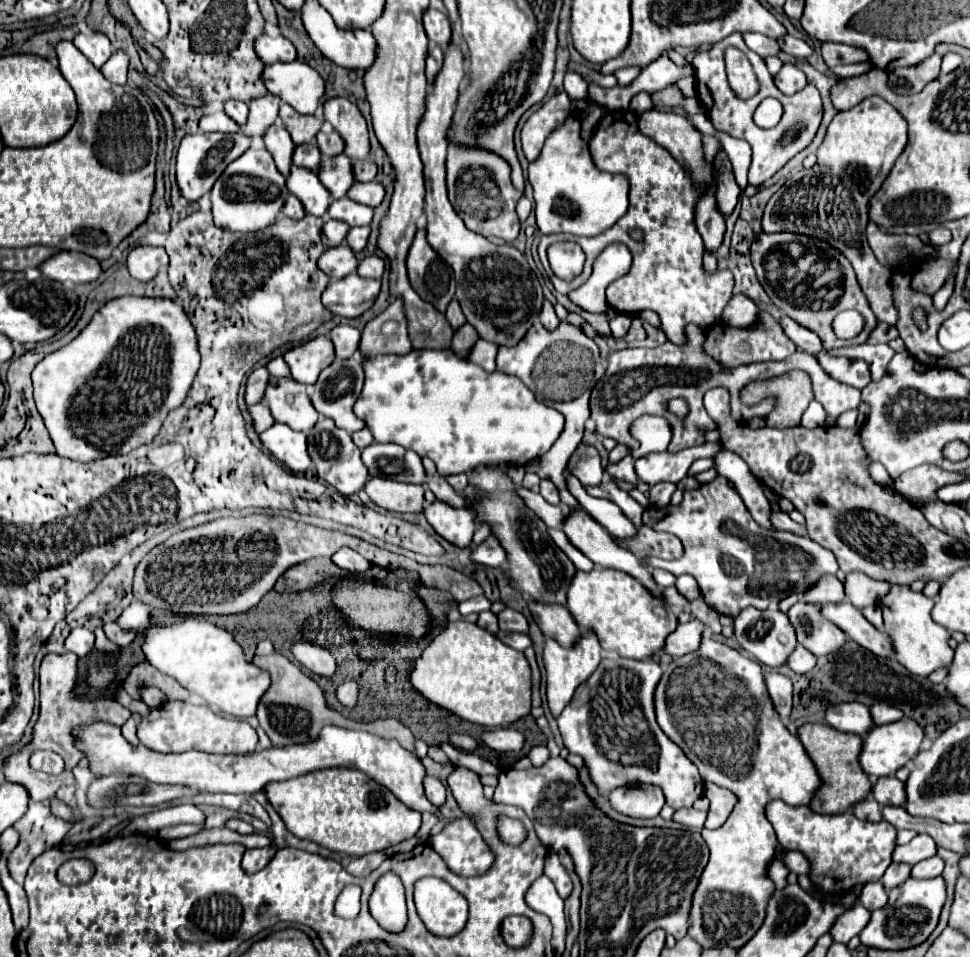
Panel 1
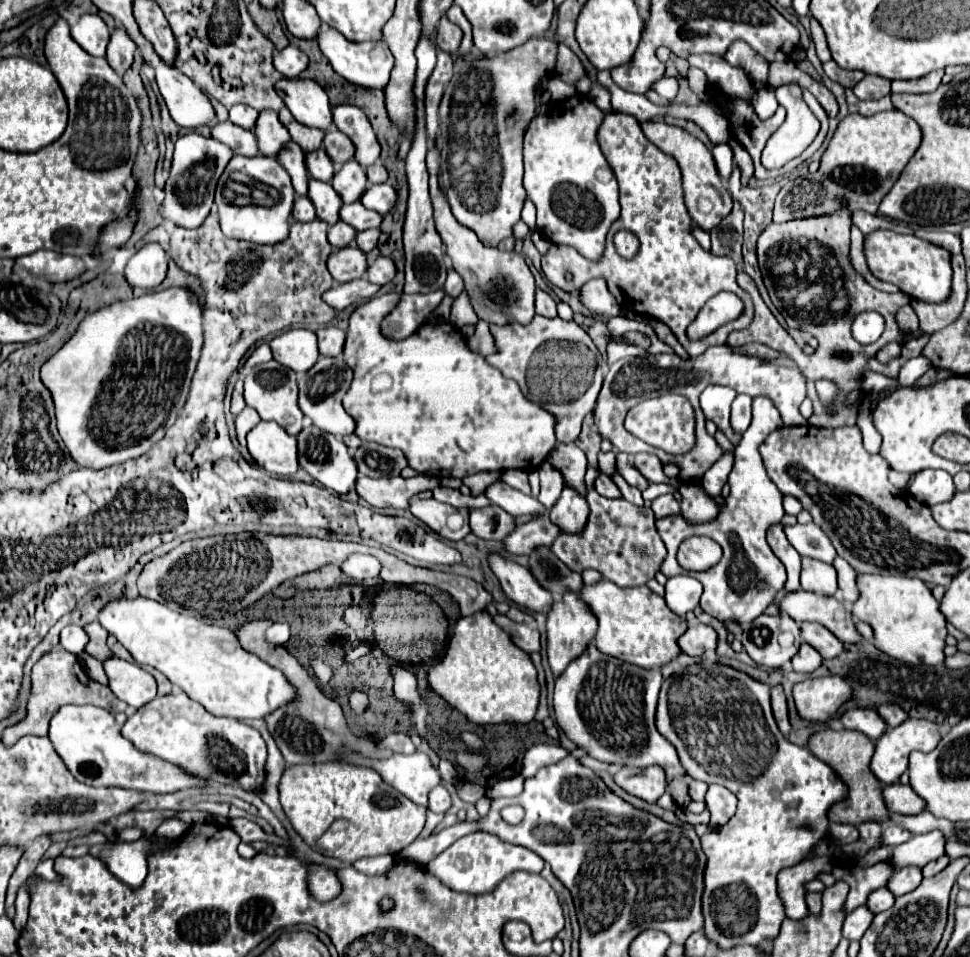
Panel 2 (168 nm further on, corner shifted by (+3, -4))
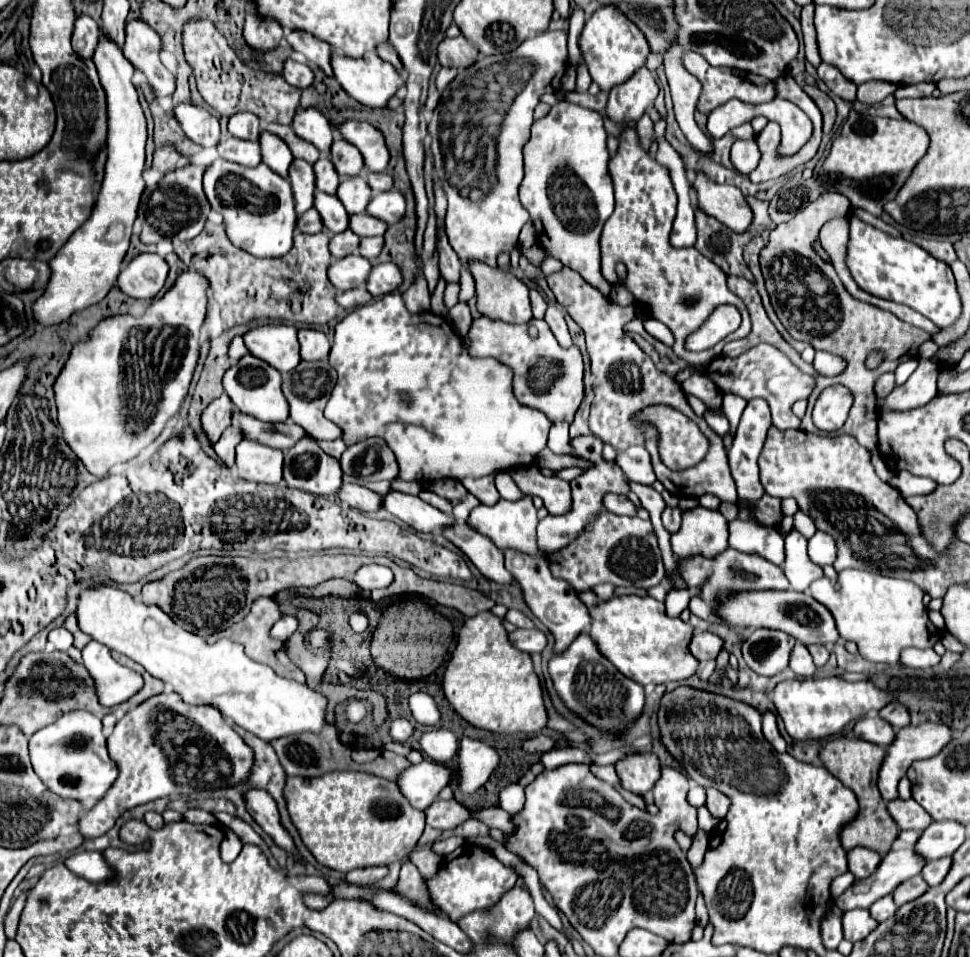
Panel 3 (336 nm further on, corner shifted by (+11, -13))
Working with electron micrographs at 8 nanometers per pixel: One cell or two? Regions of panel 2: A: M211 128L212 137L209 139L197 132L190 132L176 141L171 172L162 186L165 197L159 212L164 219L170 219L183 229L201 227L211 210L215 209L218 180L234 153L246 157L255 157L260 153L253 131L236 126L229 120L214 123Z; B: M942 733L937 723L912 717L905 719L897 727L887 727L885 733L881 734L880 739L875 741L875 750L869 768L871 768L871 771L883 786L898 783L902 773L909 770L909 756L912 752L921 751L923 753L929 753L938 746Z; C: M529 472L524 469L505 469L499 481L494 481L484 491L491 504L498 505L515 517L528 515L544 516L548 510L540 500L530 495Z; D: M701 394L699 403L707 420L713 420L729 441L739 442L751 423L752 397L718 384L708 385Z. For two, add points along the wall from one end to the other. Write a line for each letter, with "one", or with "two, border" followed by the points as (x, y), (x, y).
A: two, border (211, 138), (223, 142), (234, 152)
B: one
C: two, border (500, 480), (515, 488), (529, 495)
D: two, border (737, 394), (730, 403), (729, 425), (740, 436)

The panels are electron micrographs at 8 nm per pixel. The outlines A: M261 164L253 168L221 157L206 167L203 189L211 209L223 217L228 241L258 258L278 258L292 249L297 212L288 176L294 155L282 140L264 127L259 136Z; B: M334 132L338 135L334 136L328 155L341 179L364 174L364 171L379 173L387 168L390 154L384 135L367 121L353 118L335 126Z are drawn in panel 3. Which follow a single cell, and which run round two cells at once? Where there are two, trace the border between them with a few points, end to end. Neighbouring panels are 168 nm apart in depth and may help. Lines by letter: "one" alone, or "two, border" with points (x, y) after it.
A: two, border (261, 163), (265, 163), (279, 175), (286, 178)
B: two, border (337, 135), (351, 143), (359, 152), (364, 170)

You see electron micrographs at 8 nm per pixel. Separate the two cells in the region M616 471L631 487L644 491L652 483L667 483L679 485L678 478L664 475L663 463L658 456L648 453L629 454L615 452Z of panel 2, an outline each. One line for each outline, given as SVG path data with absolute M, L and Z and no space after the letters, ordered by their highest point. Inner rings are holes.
M615 452L615 454L617 473L619 473L631 487L635 487L639 491L644 491L650 485L650 482L636 469L636 466L633 464L633 454L623 452Z
M644 452L636 453L633 454L633 464L650 484L667 483L675 486L680 484L678 478L669 478L664 475L663 463L658 456Z

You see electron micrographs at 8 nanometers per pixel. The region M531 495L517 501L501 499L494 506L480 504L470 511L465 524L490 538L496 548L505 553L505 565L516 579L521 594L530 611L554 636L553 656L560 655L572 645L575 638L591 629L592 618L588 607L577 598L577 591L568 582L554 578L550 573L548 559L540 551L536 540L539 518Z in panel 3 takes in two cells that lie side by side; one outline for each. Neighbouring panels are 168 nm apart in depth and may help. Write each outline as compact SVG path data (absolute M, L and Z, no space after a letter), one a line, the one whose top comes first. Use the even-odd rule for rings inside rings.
M524 495L524 498L517 501L501 499L494 506L480 504L470 511L465 524L476 530L476 533L490 538L501 553L505 553L507 550L516 550L523 554L529 554L529 556L543 557L544 553L537 546L536 527L539 518L536 515L537 508L532 501L531 495Z
M507 550L505 551L505 565L516 579L530 611L554 636L553 656L565 652L575 638L591 629L592 618L588 607L577 598L576 589L568 585L568 582L552 576L546 556L529 556L516 550Z

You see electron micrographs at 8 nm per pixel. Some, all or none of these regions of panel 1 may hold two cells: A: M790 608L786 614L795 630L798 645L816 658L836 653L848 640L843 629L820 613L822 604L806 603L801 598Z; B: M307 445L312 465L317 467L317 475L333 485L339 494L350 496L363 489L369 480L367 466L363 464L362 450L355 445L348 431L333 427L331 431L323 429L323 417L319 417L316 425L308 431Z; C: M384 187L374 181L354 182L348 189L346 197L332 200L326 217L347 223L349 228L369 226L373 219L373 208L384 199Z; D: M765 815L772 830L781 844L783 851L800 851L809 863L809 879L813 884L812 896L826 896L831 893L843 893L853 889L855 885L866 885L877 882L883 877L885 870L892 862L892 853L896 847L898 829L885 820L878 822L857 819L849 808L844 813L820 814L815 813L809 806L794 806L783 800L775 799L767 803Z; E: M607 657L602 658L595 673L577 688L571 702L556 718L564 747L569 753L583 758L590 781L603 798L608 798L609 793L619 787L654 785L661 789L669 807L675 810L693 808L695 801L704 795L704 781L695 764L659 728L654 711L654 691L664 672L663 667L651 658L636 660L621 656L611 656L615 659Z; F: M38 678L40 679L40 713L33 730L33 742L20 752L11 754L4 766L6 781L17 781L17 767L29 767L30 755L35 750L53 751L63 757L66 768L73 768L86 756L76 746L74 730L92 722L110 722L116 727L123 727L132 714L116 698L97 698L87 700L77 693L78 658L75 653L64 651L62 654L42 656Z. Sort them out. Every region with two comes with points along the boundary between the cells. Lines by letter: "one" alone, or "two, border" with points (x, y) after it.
A: one
B: one
C: two, border (346, 197), (348, 196), (356, 202), (366, 204), (372, 208)
D: one
E: one
F: one

